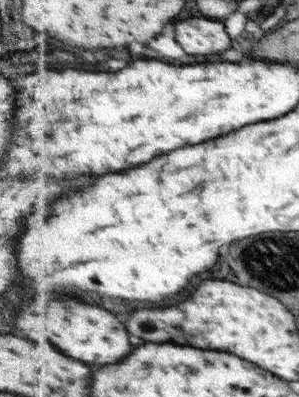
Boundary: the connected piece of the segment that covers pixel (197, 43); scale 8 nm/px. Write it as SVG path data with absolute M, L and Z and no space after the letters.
M201 19L201 27L183 21L177 25L177 41L191 55L211 55L223 53L231 47L231 39L225 31L225 25L219 21Z

